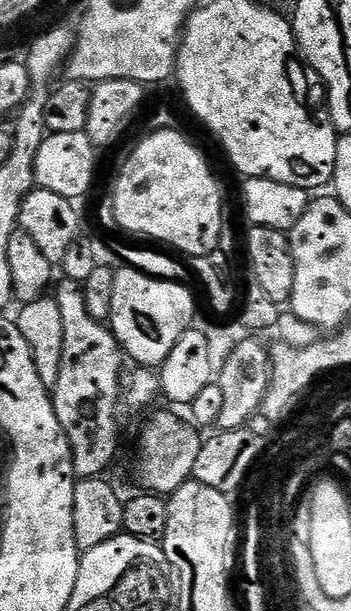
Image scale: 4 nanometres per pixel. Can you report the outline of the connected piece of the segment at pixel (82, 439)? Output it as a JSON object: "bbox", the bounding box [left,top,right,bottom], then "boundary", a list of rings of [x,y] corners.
{"bbox":[50,279,126,480],"boundary":[[[61,279],[55,285],[54,299],[58,302],[58,310],[62,310],[62,330],[64,331],[62,366],[58,374],[58,382],[50,390],[54,414],[58,414],[58,422],[72,447],[77,477],[82,480],[89,480],[95,476],[103,477],[104,471],[115,462],[116,451],[120,448],[122,377],[125,375],[126,356],[111,327],[107,323],[90,318],[90,310],[86,310],[84,289],[78,282]]]}

